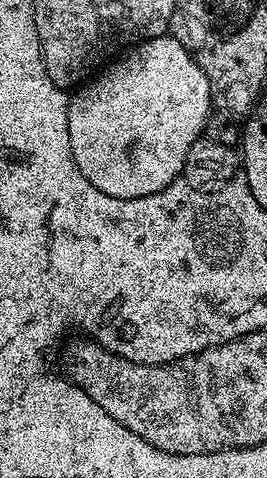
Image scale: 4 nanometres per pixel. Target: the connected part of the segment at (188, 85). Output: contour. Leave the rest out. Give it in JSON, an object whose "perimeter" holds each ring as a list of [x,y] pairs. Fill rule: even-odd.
{"perimeter":[[[170,33],[145,39],[118,58],[94,77],[99,79],[91,78],[85,86],[69,96],[66,104],[68,141],[80,173],[84,173],[84,177],[96,185],[96,189],[121,199],[148,197],[160,193],[182,175],[188,149],[203,138],[205,131],[202,130],[212,112],[210,82],[188,48]]]}

